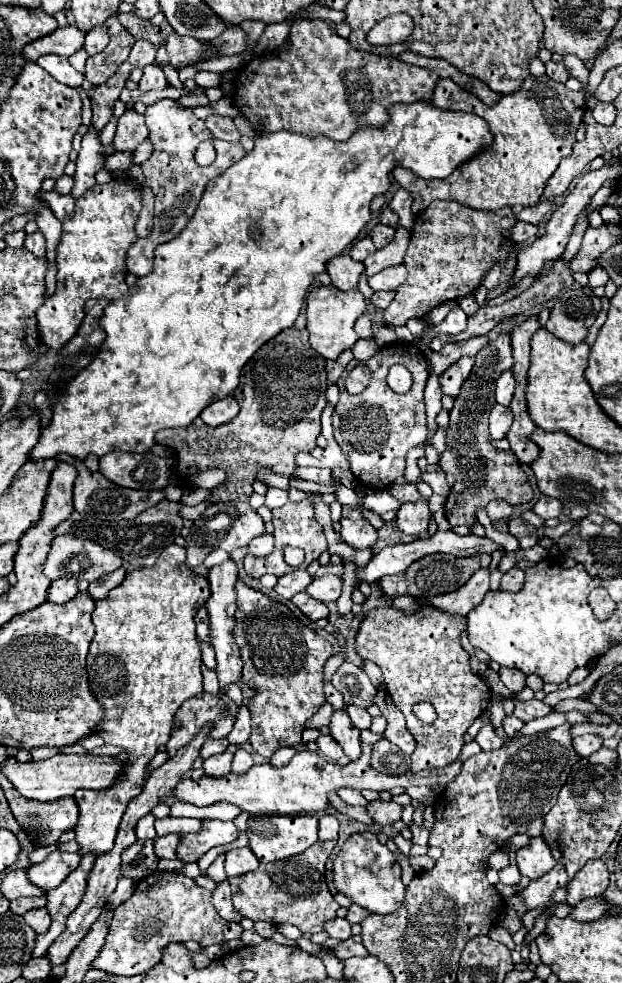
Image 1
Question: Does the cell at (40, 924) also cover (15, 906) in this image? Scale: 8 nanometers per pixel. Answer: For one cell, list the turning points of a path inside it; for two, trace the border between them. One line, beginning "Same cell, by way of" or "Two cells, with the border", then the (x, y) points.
Two cells, with the border (23, 915), (30, 909), (46, 907)

